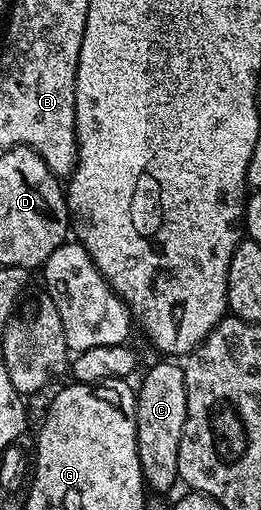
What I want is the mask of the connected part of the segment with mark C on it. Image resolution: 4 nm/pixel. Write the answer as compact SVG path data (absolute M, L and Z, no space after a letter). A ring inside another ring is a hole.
M160 360L144 374L136 396L136 443L138 460L142 468L145 487L152 492L164 492L177 485L178 444L182 440L182 428L186 424L186 380L184 367L172 360Z

